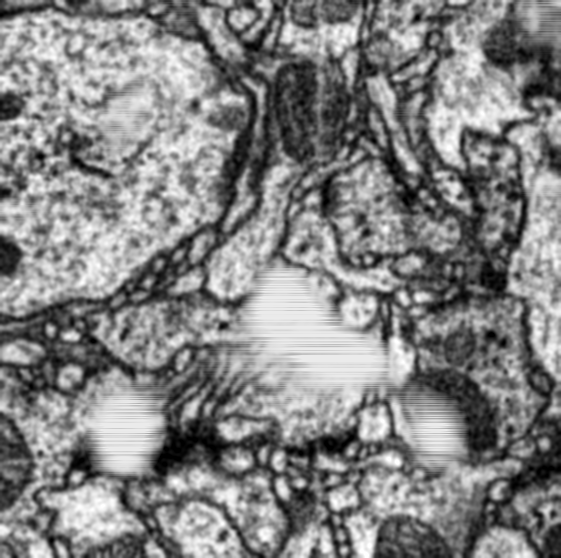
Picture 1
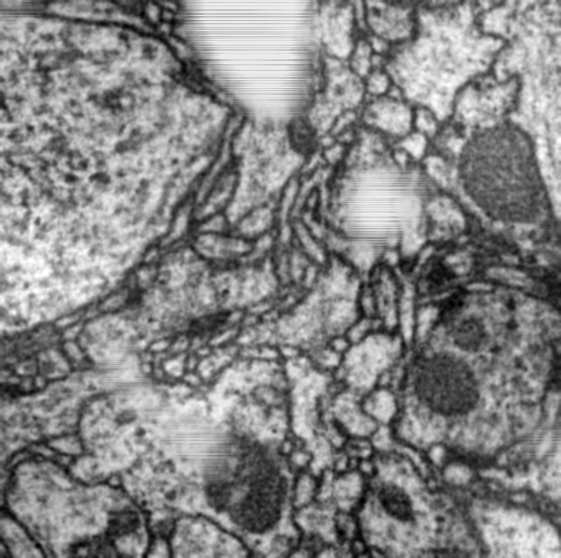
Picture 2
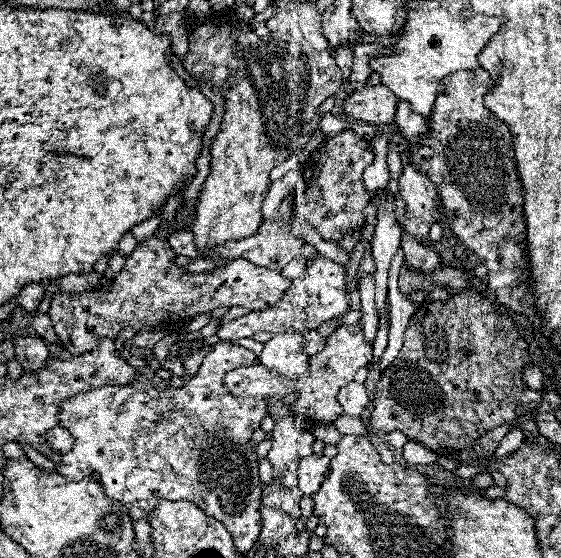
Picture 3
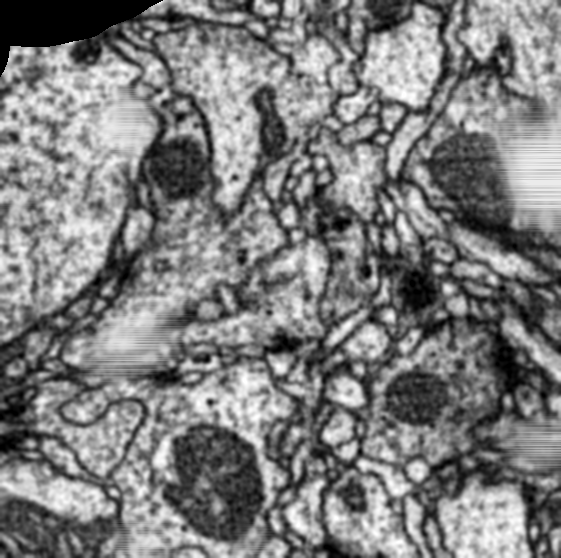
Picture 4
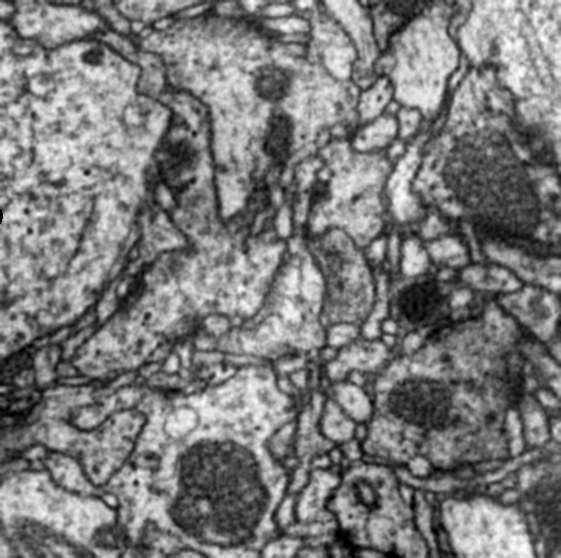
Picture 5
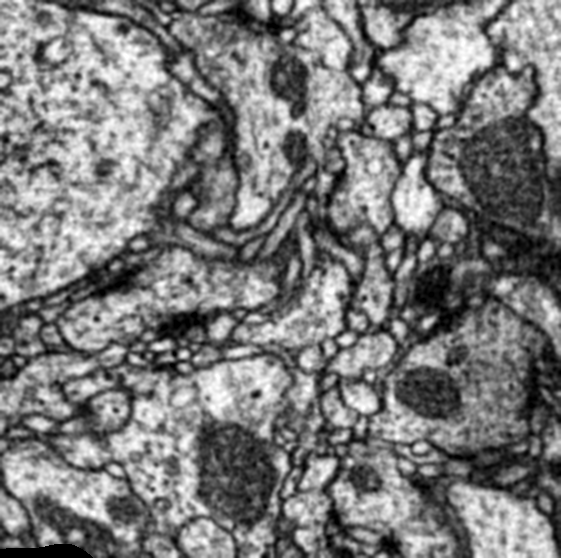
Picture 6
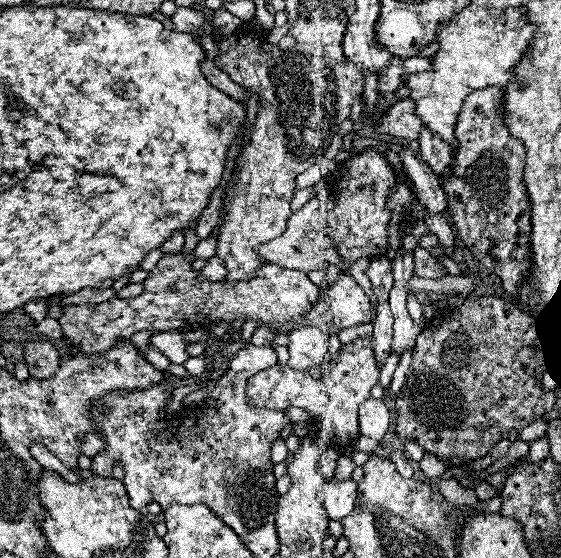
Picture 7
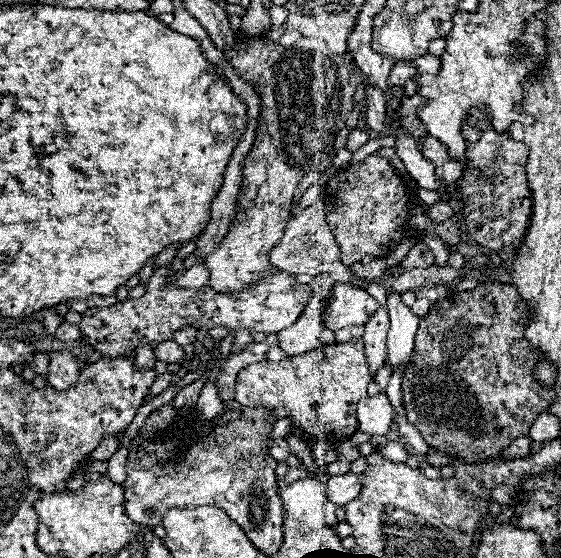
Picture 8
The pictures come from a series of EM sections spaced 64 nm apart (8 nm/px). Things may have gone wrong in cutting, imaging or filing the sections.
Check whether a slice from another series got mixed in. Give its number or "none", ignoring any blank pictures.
none

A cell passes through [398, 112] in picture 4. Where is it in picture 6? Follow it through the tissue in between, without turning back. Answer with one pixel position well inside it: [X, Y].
[425, 119]

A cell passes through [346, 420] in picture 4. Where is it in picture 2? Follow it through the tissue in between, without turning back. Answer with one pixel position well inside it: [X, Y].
[362, 366]

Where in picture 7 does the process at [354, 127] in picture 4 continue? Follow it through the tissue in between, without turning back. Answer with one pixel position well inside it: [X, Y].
[399, 123]

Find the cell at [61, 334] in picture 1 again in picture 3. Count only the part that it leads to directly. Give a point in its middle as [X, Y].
[41, 325]

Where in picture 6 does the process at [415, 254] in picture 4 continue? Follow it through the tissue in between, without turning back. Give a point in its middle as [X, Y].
[427, 250]

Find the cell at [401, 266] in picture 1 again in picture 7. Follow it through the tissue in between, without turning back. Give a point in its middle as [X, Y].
[425, 265]

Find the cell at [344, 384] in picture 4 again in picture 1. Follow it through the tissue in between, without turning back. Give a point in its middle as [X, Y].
[375, 424]

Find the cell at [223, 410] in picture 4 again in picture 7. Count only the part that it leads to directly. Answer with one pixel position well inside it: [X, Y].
[222, 457]

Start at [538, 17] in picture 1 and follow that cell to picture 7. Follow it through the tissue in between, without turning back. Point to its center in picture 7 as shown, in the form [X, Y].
[478, 51]

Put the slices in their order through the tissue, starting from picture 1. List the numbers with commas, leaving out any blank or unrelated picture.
1, 8, 7, 3, 2, 6, 5, 4

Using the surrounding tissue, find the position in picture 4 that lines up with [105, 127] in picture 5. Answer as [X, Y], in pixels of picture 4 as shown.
[98, 125]

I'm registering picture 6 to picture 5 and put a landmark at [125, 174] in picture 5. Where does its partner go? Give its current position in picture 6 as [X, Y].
[138, 162]

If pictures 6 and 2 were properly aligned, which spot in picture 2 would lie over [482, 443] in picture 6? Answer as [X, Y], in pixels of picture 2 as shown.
[494, 440]

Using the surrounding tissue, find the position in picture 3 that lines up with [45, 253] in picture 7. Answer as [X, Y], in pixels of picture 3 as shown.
[23, 232]

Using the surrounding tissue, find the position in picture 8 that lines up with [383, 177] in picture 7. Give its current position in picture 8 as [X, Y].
[384, 177]

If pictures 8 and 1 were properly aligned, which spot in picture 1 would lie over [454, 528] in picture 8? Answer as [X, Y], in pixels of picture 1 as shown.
[448, 527]

